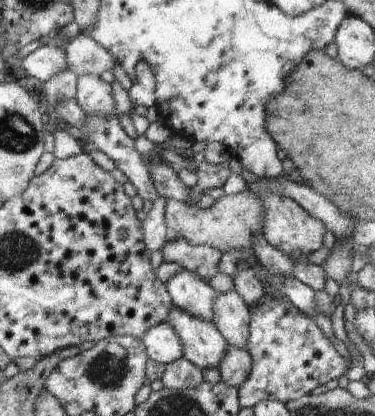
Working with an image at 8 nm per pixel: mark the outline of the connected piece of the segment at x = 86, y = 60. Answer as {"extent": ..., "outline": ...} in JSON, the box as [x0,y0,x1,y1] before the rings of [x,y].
{"extent":[63,33,120,77],"outline":[[[81,33],[77,38],[74,38],[63,46],[63,54],[65,54],[65,62],[67,62],[68,70],[77,77],[83,74],[102,75],[103,72],[112,72],[120,62],[104,50],[88,36]]]}

